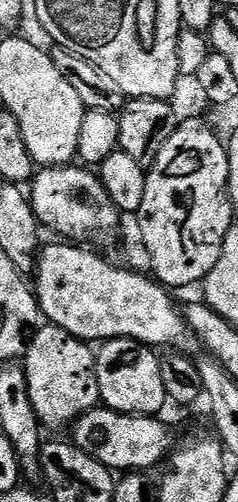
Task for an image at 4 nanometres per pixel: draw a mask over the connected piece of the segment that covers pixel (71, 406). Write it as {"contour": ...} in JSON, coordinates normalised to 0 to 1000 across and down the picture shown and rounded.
{"contour":[[[193,645],[147,665],[160,667],[122,675],[101,699],[101,735],[118,749],[118,789],[134,789],[134,813],[151,813],[181,851],[290,851],[340,825],[366,825],[416,807],[412,715],[366,683],[340,673],[307,673],[248,649]]]}

